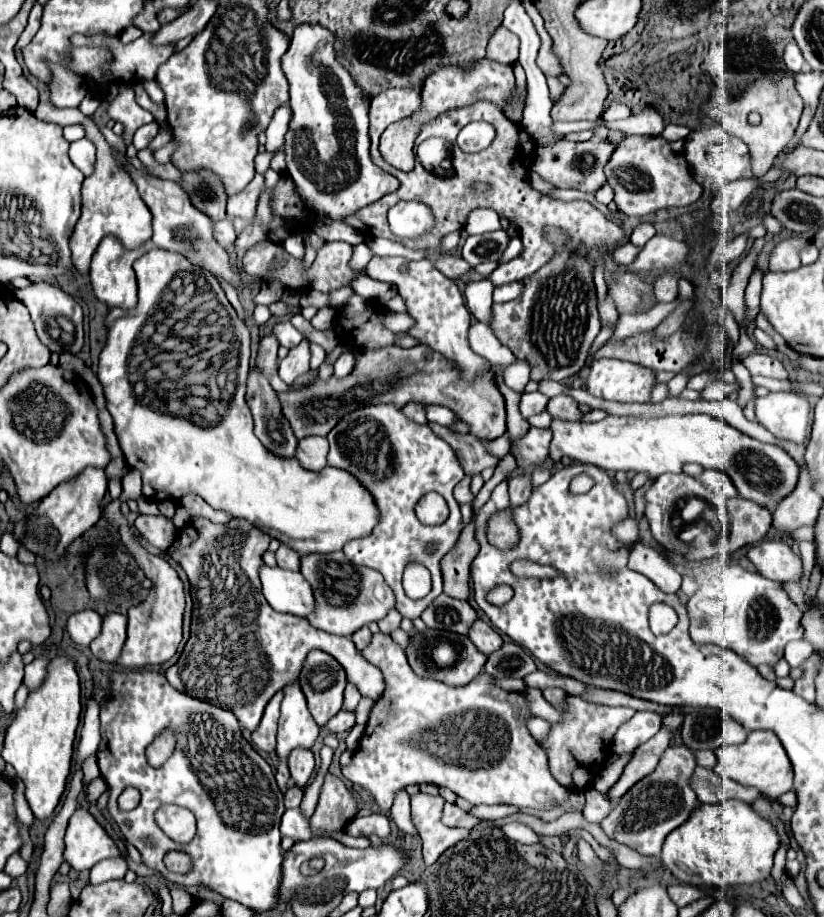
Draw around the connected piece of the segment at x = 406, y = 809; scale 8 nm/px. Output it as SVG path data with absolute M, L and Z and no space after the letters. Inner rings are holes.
M406 789L396 791L396 795L394 795L394 805L392 805L392 809L390 809L390 817L392 817L392 821L398 825L400 831L410 833L410 835L416 835L416 829L414 829L411 820L410 796L406 792Z

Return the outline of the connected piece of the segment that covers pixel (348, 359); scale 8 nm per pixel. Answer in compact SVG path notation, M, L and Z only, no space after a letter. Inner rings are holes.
M342 353L336 361L334 361L334 373L336 377L344 377L354 369L354 355L352 353Z

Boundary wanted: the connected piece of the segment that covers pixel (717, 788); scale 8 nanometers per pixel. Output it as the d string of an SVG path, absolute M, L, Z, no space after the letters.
M696 769L690 779L690 785L702 803L722 803L726 799L740 799L740 801L752 805L758 797L762 797L762 793L756 793L758 789L744 787L730 779L724 781L712 769Z

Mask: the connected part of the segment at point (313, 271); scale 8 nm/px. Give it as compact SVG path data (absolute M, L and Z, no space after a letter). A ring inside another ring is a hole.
M264 241L264 243L254 245L252 249L248 249L244 253L242 271L246 271L252 277L260 277L260 279L262 277L274 277L286 291L304 293L308 289L316 289L320 293L330 293L334 289L350 285L352 279L356 279L358 275L364 275L364 271L356 271L350 267L350 259L352 259L352 245L334 241L334 243L326 243L322 249L318 249L314 263L310 267L304 267L304 261L288 255L282 245L272 243L272 241Z

